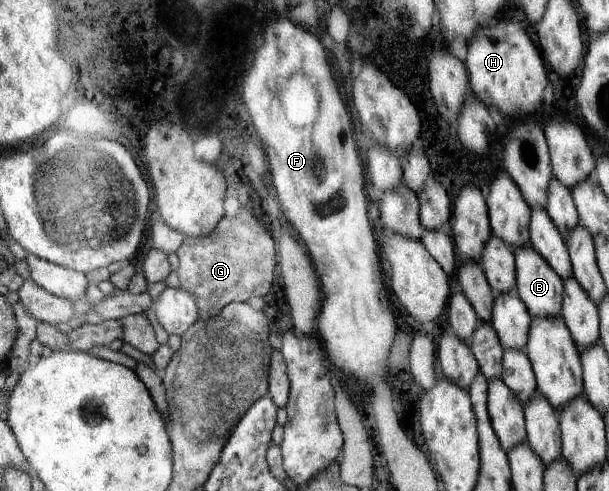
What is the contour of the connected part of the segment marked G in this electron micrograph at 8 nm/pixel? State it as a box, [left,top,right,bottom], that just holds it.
[176,212,276,319]

